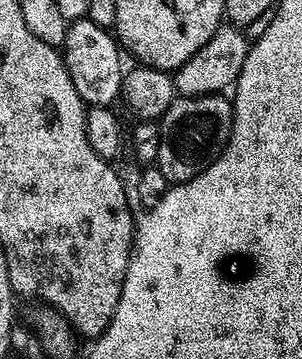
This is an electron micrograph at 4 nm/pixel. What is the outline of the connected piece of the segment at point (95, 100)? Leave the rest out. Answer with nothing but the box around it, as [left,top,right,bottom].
[62,19,125,106]

